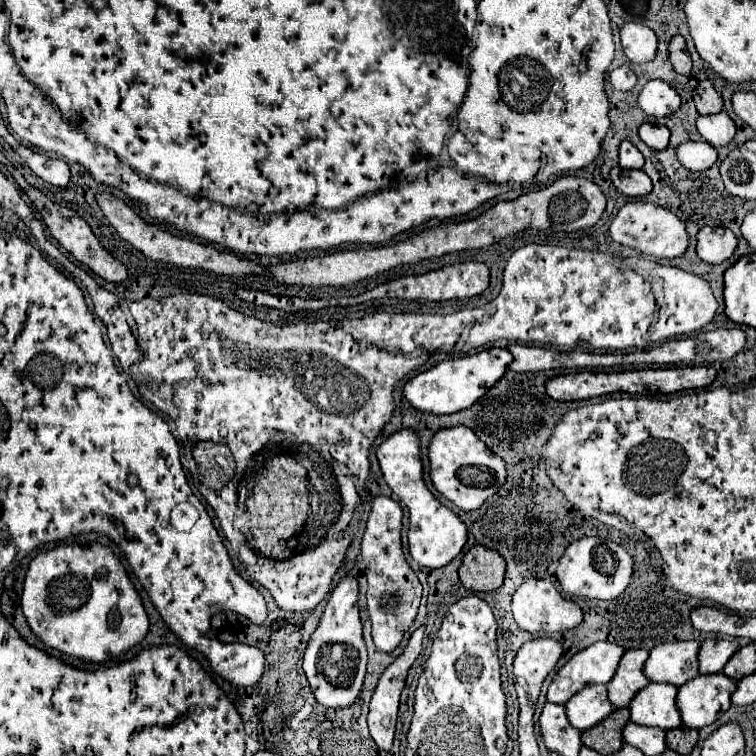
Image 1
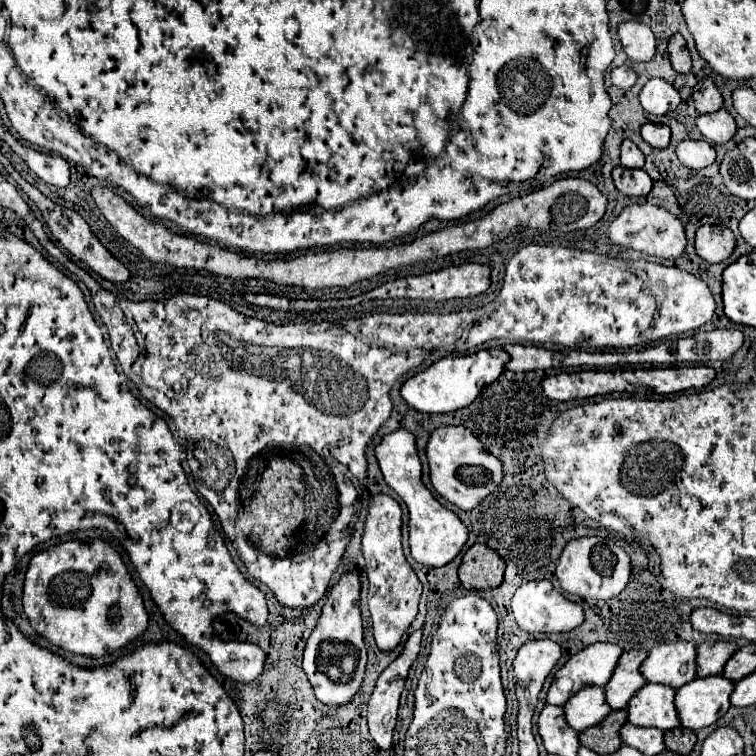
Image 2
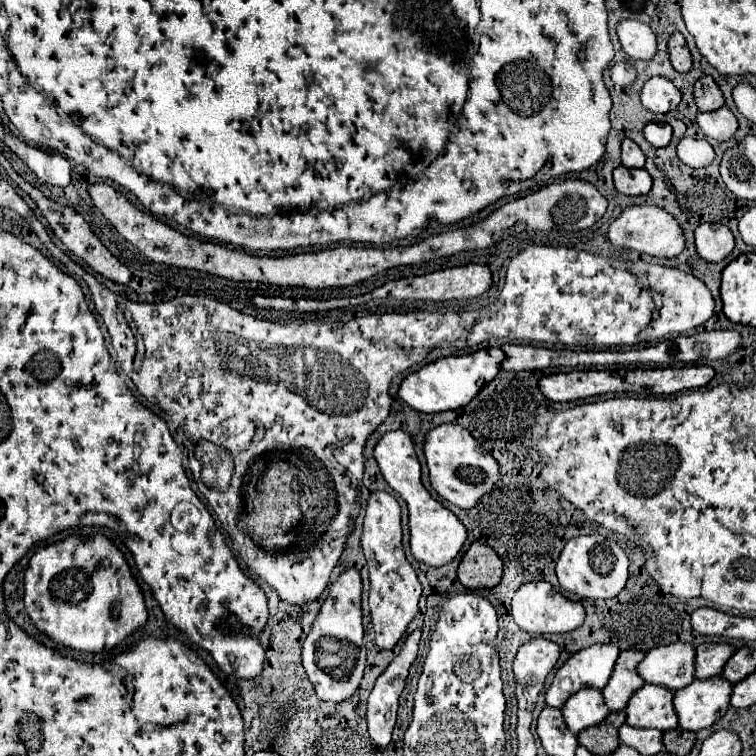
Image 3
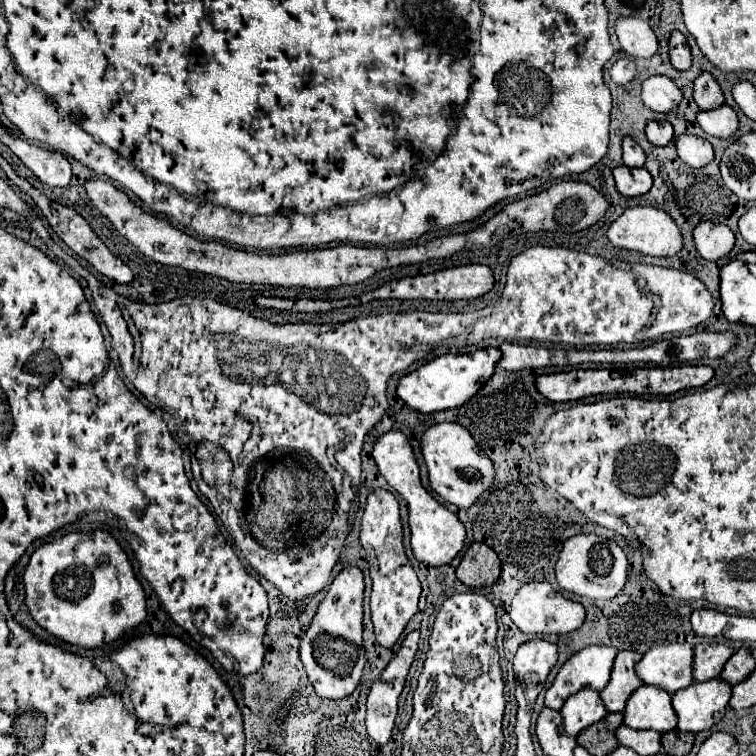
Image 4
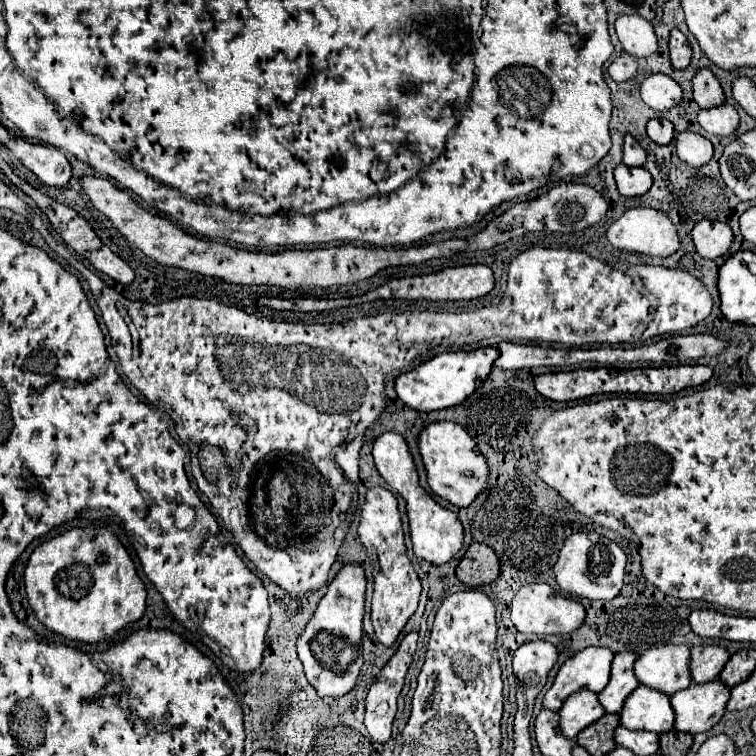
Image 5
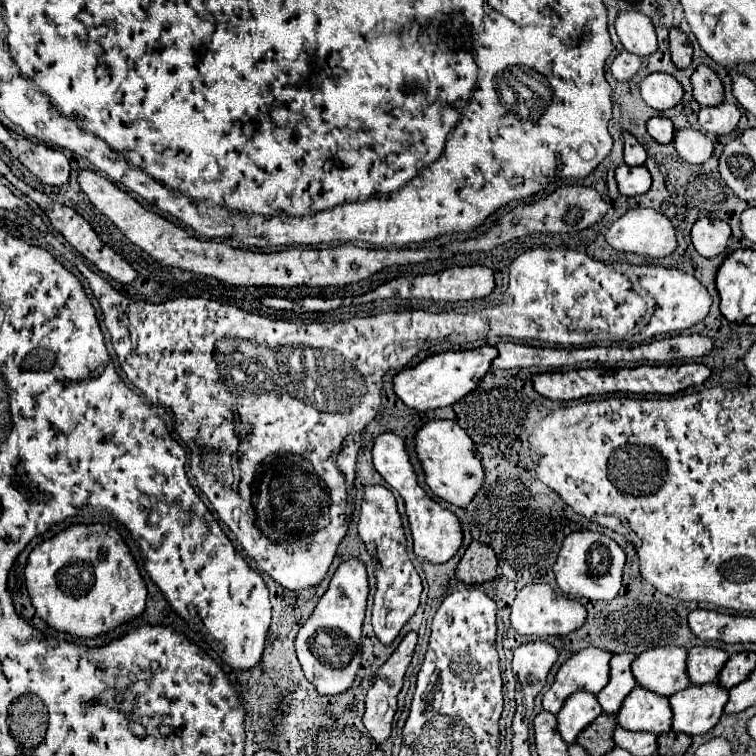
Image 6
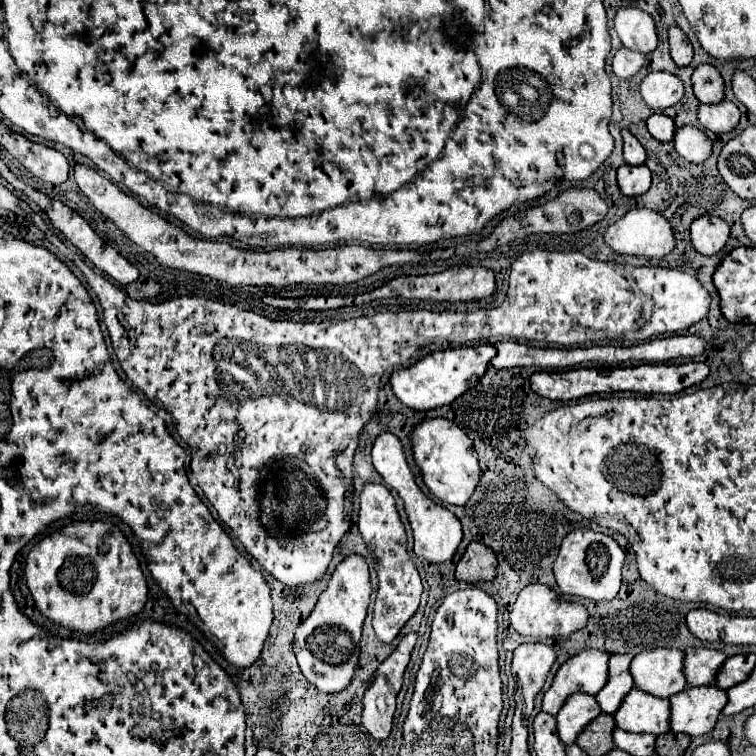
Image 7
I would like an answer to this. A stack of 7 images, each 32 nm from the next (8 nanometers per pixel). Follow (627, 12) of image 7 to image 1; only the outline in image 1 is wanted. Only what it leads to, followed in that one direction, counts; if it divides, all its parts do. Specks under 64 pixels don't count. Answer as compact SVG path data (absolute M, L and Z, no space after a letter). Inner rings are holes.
M628 22L620 28L622 48L630 62L650 62L656 56L656 36L654 32L640 22Z

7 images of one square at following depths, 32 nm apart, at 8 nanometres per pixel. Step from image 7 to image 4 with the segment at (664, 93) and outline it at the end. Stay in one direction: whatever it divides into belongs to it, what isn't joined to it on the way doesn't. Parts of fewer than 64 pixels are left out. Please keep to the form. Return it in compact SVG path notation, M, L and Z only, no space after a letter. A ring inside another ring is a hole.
M650 76L642 82L642 102L654 112L668 112L682 100L682 90L668 76Z

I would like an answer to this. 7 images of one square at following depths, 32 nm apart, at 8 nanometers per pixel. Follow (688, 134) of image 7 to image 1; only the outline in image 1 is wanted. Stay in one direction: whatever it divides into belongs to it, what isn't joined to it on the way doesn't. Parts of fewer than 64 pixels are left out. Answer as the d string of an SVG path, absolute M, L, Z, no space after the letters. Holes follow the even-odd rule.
M700 140L700 142L682 142L678 148L676 148L676 154L678 154L678 160L684 168L688 170L706 170L710 168L714 162L716 162L716 148L712 148L708 142Z

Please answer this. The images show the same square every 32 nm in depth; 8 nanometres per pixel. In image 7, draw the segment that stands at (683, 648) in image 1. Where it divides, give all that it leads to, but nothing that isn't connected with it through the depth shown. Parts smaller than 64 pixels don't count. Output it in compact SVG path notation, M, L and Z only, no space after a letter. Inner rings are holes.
M656 648L640 652L630 662L630 674L634 678L634 688L658 698L670 698L686 686L682 650Z

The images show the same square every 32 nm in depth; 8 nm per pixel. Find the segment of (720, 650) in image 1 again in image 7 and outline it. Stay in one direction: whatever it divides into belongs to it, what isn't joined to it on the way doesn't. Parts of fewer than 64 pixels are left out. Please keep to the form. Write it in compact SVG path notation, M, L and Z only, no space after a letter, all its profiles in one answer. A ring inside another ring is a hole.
M710 648L684 650L684 676L686 686L708 686L714 682L716 672L724 664L726 654Z

